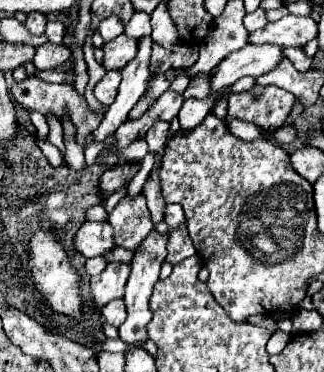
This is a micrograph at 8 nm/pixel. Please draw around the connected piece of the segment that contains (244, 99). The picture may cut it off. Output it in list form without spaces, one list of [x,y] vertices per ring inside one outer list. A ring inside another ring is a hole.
[[[253,85],[249,91],[229,95],[229,117],[251,121],[257,127],[277,129],[295,105],[295,95],[279,87]]]

